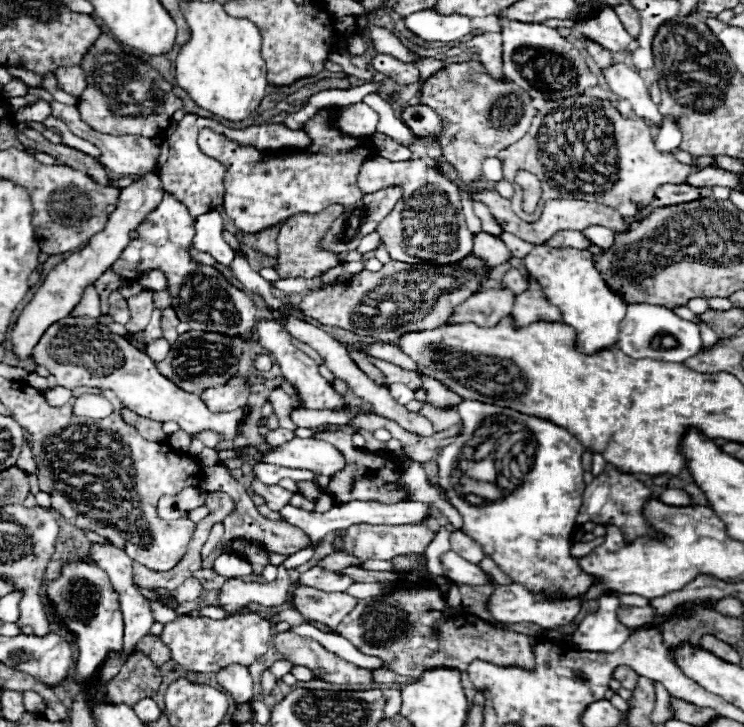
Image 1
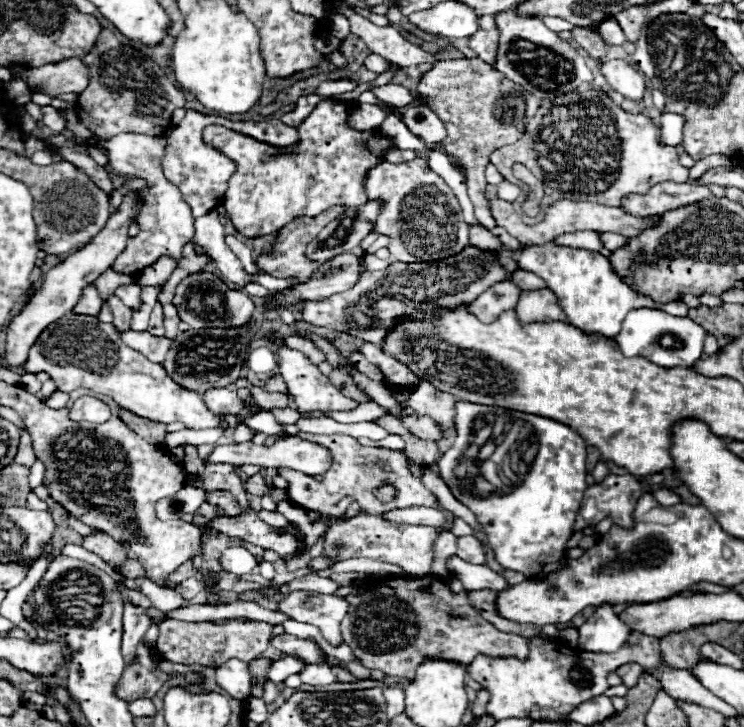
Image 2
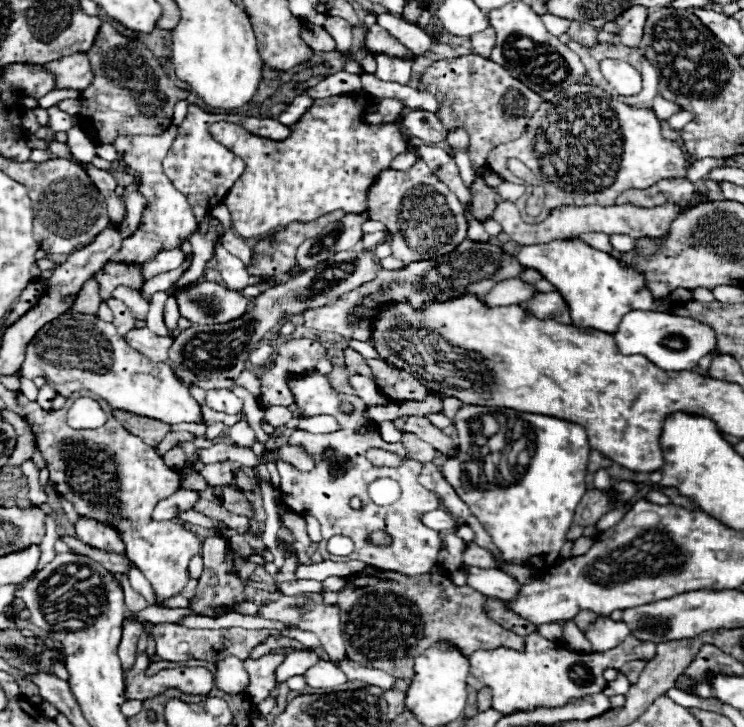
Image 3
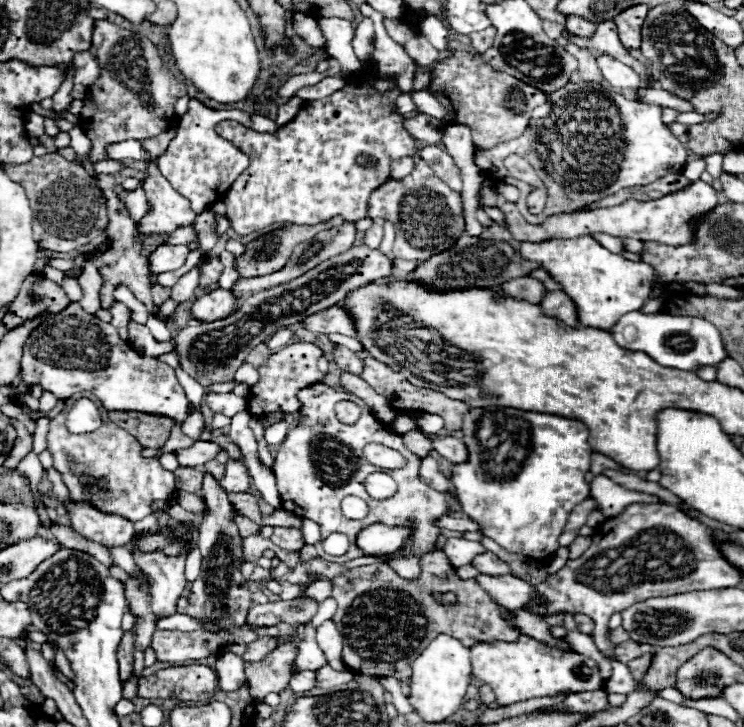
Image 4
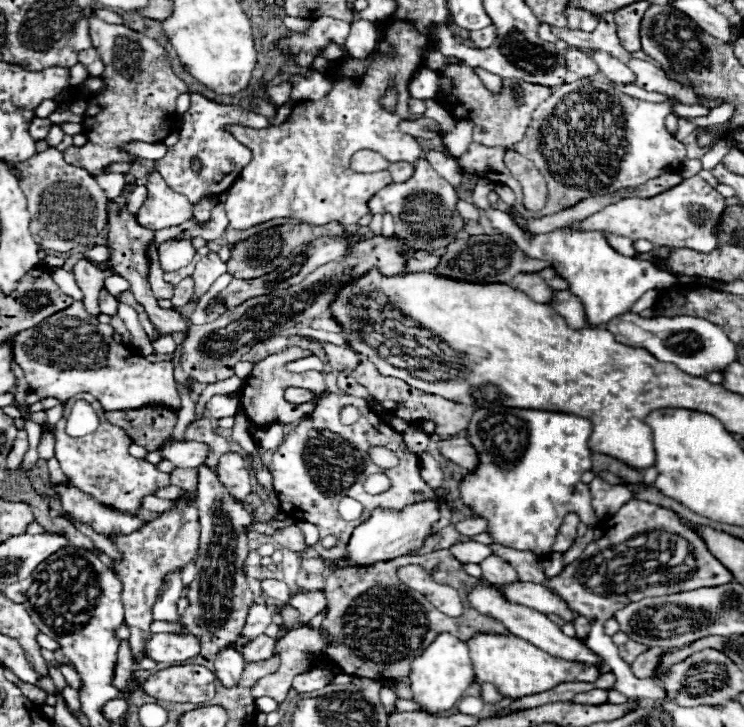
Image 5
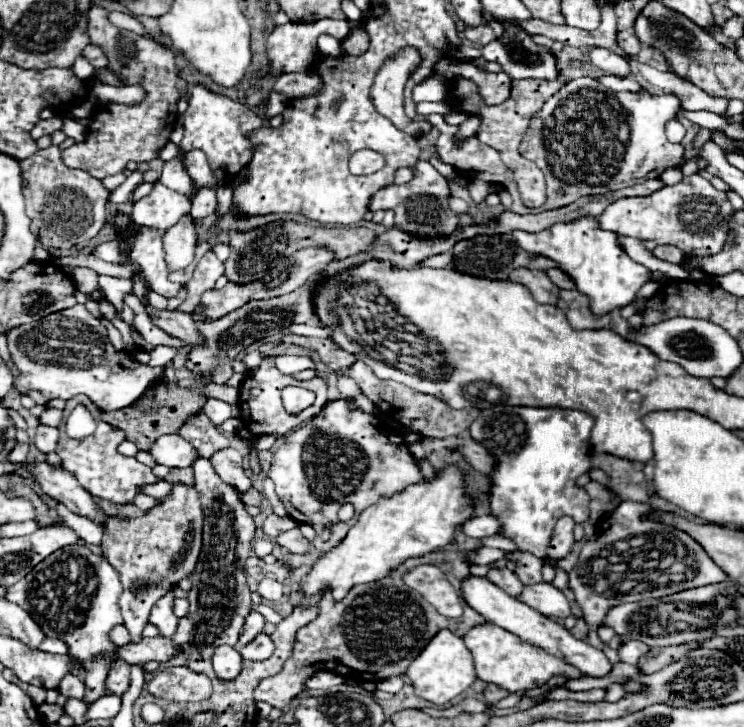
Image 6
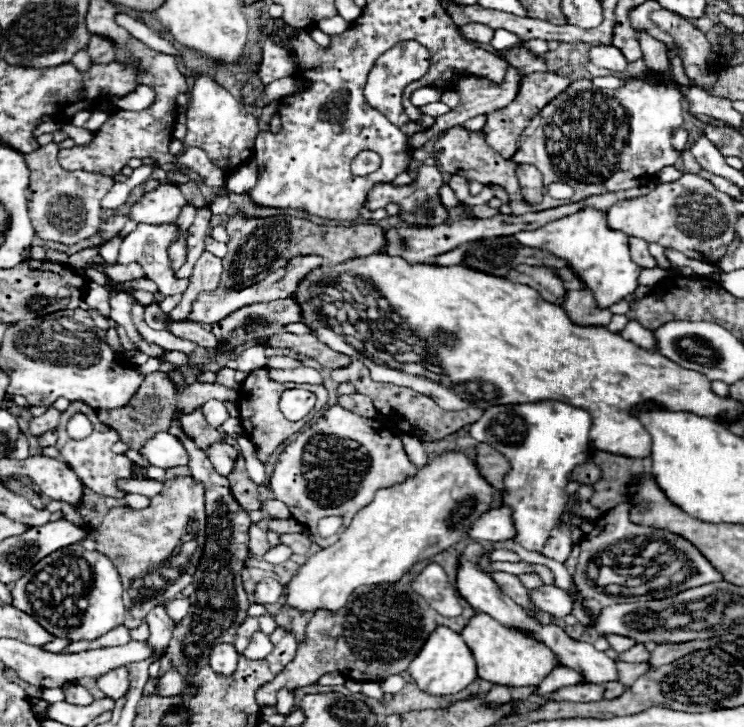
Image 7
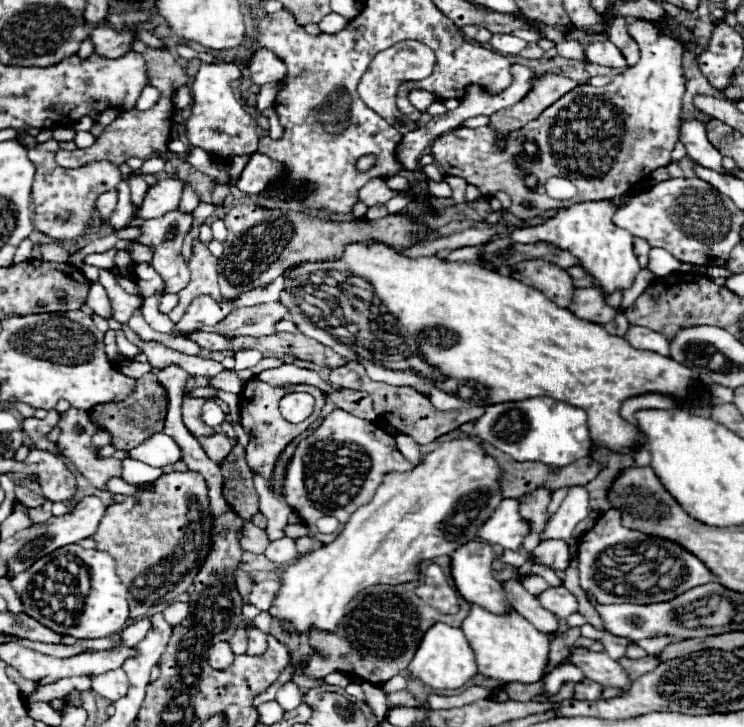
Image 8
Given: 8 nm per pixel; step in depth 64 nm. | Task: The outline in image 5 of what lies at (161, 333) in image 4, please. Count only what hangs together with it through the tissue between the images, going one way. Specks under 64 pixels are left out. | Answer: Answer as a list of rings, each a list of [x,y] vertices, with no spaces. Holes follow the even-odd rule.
[[[162,334],[162,338],[160,338],[158,342],[154,342],[152,346],[154,346],[154,356],[176,354],[176,350],[178,350],[178,346],[176,346],[174,338],[172,338],[172,336],[168,336],[168,334]]]

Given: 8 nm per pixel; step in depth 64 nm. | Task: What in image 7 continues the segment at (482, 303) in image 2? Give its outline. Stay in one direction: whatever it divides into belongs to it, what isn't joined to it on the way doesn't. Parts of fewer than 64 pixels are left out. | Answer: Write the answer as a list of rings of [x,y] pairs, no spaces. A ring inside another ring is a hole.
[[[516,266],[514,270],[510,270],[510,274],[506,274],[508,280],[512,282],[520,282],[526,284],[534,290],[538,290],[538,294],[552,304],[562,304],[564,302],[564,282],[562,278],[556,274],[556,270],[546,270],[544,266]]]

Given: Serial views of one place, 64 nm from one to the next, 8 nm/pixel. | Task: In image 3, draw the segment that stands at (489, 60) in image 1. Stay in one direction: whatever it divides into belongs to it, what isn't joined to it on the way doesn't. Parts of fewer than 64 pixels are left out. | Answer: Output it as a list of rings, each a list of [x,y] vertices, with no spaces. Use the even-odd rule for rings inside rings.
[[[491,26],[482,30],[482,32],[477,32],[470,36],[470,42],[472,42],[472,52],[474,54],[480,54],[484,58],[490,56],[490,50],[494,48],[496,44],[496,32]]]

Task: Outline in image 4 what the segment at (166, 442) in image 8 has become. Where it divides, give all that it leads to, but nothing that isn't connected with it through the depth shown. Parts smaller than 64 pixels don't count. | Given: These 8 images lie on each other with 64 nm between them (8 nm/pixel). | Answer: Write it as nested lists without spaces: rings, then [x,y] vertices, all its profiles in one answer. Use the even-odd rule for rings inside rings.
[[[194,442],[190,448],[174,450],[176,460],[184,468],[202,468],[208,460],[212,460],[218,454],[220,446],[214,442]]]

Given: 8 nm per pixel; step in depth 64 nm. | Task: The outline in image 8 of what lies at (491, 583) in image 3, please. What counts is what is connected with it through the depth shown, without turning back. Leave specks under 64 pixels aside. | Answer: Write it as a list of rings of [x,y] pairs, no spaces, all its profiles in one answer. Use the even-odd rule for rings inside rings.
[[[560,586],[560,588],[548,588],[546,592],[542,592],[538,596],[538,600],[540,600],[540,604],[546,610],[556,614],[558,618],[568,618],[570,614],[578,612],[578,600],[576,600],[576,596],[570,590],[566,590],[564,586]]]

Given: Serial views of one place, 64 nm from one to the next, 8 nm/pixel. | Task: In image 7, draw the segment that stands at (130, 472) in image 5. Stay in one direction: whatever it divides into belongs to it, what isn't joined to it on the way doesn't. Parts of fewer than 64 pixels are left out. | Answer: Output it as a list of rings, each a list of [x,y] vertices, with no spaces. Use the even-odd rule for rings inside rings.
[[[72,402],[70,408],[62,412],[62,418],[60,418],[60,424],[58,424],[56,432],[58,432],[56,448],[60,450],[62,460],[78,474],[78,478],[82,480],[84,486],[88,486],[88,488],[92,488],[94,492],[104,494],[104,496],[116,496],[116,498],[126,496],[124,492],[120,492],[120,490],[116,488],[116,480],[118,480],[118,478],[132,478],[132,476],[130,476],[130,464],[132,464],[132,460],[128,460],[126,456],[114,454],[114,452],[110,450],[112,444],[118,442],[120,438],[118,438],[118,434],[116,434],[112,428],[104,426],[104,424],[96,418],[96,410],[94,410],[94,408],[86,406],[84,402]],[[78,412],[82,412],[82,414],[92,422],[92,434],[90,434],[88,438],[82,438],[82,440],[74,440],[74,438],[70,438],[68,432],[66,432],[68,420],[70,420],[74,414],[78,414]]]

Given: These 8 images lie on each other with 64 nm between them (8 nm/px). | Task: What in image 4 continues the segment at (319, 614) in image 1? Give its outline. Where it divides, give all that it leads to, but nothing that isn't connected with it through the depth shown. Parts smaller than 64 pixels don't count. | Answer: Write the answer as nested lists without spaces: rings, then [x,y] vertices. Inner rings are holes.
[[[288,600],[288,602],[266,602],[254,604],[248,612],[248,624],[258,632],[260,628],[274,626],[278,622],[298,624],[308,622],[318,610],[318,604],[312,600]],[[326,620],[320,628],[318,628],[318,632],[316,632],[316,642],[318,642],[318,646],[322,648],[322,652],[326,654],[326,658],[328,658],[328,664],[334,668],[334,670],[338,670],[338,672],[344,672],[346,670],[346,666],[342,666],[344,662],[342,662],[342,636],[340,636],[340,632],[336,630],[336,626],[332,624],[332,620]]]

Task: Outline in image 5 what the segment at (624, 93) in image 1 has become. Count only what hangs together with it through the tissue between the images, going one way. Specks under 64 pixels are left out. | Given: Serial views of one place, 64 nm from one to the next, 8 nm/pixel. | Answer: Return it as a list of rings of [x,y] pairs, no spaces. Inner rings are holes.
[[[602,50],[592,52],[592,60],[596,62],[598,70],[600,70],[608,80],[612,80],[612,82],[616,82],[616,84],[628,84],[628,82],[634,82],[634,80],[636,80],[634,72],[632,72],[626,64],[622,64],[618,58],[614,58],[614,56],[610,56],[610,54],[602,52]]]

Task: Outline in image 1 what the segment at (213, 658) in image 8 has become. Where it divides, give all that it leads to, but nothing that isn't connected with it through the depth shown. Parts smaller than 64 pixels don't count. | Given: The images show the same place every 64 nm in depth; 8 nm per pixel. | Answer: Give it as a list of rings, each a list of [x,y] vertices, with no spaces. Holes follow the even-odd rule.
[[[226,666],[226,670],[218,670],[218,684],[234,698],[238,704],[250,702],[252,698],[252,678],[246,666]]]

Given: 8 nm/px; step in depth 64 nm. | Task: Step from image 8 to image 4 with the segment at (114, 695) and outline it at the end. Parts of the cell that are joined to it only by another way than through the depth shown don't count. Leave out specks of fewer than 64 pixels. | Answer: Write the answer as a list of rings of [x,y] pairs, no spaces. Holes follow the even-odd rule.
[[[126,632],[122,636],[120,648],[118,648],[118,672],[120,672],[120,682],[126,682],[132,674],[132,662],[134,662],[134,634]]]

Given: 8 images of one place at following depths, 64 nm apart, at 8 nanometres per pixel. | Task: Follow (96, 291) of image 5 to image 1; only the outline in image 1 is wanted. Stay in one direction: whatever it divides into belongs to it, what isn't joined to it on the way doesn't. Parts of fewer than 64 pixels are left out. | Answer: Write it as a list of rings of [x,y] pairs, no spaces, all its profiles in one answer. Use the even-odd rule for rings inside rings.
[[[94,285],[86,287],[80,304],[72,310],[72,316],[90,316],[90,318],[100,316],[100,298],[96,294]]]

